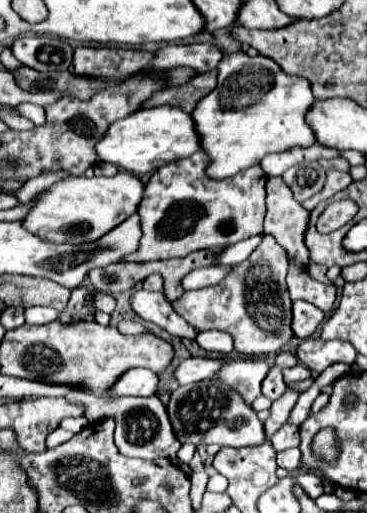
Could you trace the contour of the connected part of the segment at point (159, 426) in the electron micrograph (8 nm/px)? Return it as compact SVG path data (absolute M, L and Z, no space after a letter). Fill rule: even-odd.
M69 393L65 397L67 401L77 401L85 405L85 417L89 423L103 421L105 417L115 417L115 445L119 451L127 457L137 459L157 459L157 457L171 457L177 459L177 449L181 443L173 435L165 405L159 397L115 397L115 399L103 399L103 397L91 397L89 393Z

